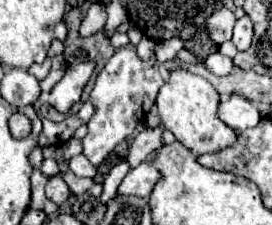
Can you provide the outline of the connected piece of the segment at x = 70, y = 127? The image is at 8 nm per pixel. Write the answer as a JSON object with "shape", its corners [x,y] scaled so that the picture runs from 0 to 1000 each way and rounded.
{"shape":[[[305,453],[298,489],[283,507],[246,516],[232,542],[188,542],[188,533],[151,524],[158,573],[143,609],[140,649],[165,658],[165,649],[224,649],[224,640],[239,640],[298,551],[327,542],[335,507],[342,507],[342,462],[335,453]]]}

